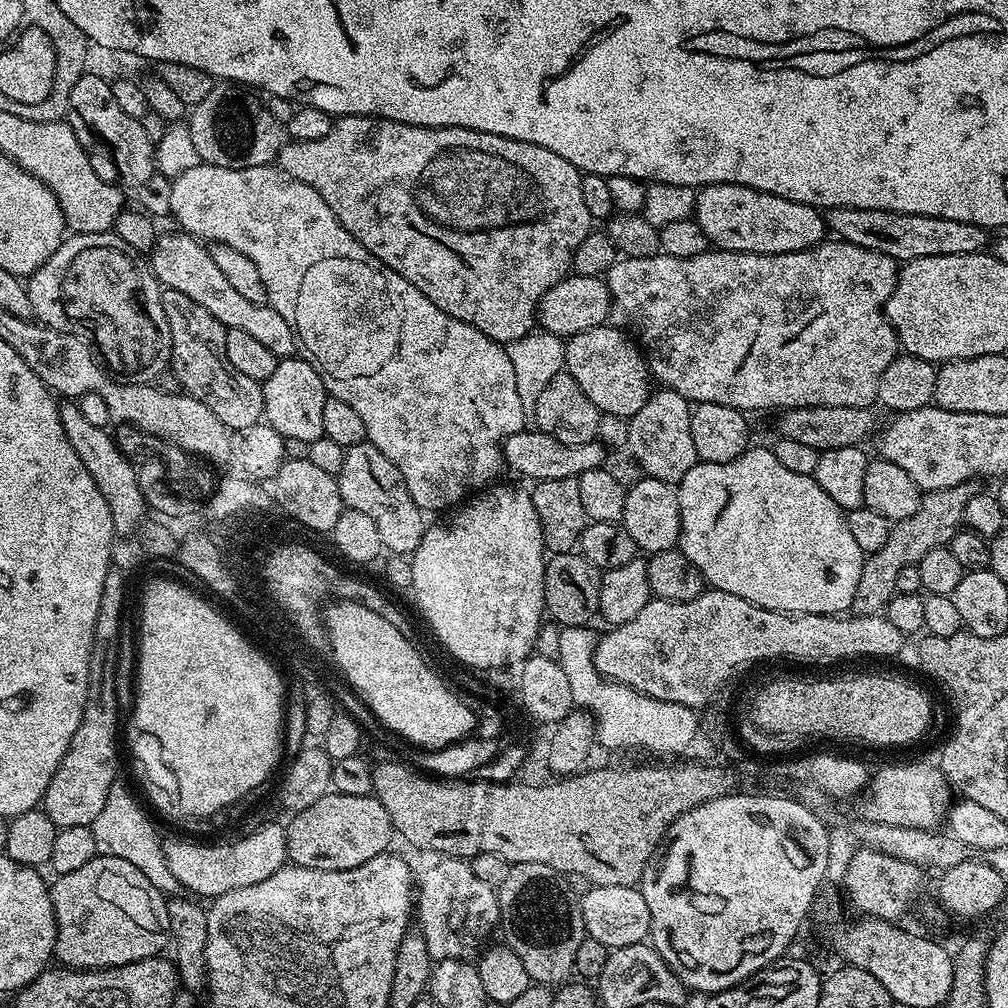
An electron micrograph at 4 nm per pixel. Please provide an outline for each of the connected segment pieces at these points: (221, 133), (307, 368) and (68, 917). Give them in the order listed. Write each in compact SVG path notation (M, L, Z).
M217 82L208 97L191 105L186 125L203 163L242 170L250 166L272 164L279 157L286 140L285 129L274 118L274 114L270 114L267 103L259 98L255 91L247 87Z
M299 355L277 359L274 374L263 380L264 420L285 441L297 440L301 446L322 439L322 413L328 401L328 392L320 377L320 371L308 359Z
M98 854L79 870L56 876L51 881L50 891L56 915L54 956L69 970L126 966L130 962L161 955L165 951L163 948L169 947L168 900L165 893L158 891L142 870L134 870L134 866L130 866L130 862L122 862L122 858Z

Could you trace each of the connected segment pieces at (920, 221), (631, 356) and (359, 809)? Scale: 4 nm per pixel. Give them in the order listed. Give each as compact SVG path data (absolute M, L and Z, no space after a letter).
M865 208L827 209L826 228L833 237L850 242L854 246L862 246L866 250L874 250L878 254L886 254L897 262L950 254L974 254L985 251L990 240L985 228L970 222Z
M601 326L571 337L566 344L564 367L574 382L582 386L582 394L586 394L586 398L590 398L590 402L594 402L594 406L605 417L631 418L648 401L650 373L644 354L615 326Z
M329 791L327 796L318 798L314 806L306 806L306 810L295 813L291 819L286 824L288 860L310 870L354 870L354 866L362 866L362 862L370 862L370 858L389 851L388 843L394 837L390 814L386 814L386 806L382 806L375 795L359 796Z

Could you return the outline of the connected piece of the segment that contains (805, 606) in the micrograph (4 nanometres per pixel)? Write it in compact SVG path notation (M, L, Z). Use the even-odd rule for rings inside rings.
M749 447L747 452L743 452L738 458L734 458L730 462L697 462L690 470L686 470L686 474L680 479L678 485L678 495L680 497L680 543L679 551L686 554L686 558L690 558L690 562L694 562L694 566L698 566L698 570L704 575L705 585L709 589L725 592L726 594L738 594L738 598L746 598L746 602L750 602L754 606L762 606L766 610L774 610L775 612L786 612L789 614L818 614L819 616L835 616L844 614L849 611L854 602L854 594L858 590L858 578L862 578L862 566L866 559L866 553L858 550L858 542L850 535L850 526L848 525L848 517L845 509L838 506L838 502L834 502L834 498L830 498L830 494L826 494L826 490L822 490L822 486L818 486L816 479L802 474L794 474L794 470L786 470L786 466L782 466L782 462L778 462L778 458L772 453L771 447L756 448Z

